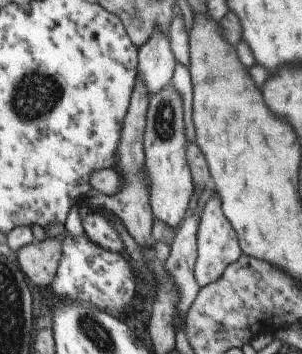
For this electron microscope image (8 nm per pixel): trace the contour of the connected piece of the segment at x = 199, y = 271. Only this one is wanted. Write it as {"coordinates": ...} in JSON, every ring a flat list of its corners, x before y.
{"coordinates":[[215,192,200,211,195,241,197,256,196,263,194,263,194,279,196,279,196,283,200,285,200,288,218,279,225,267,230,263,234,263,240,257,236,237,232,233,232,227,228,223,228,219,222,213,220,199,218,199]]}

